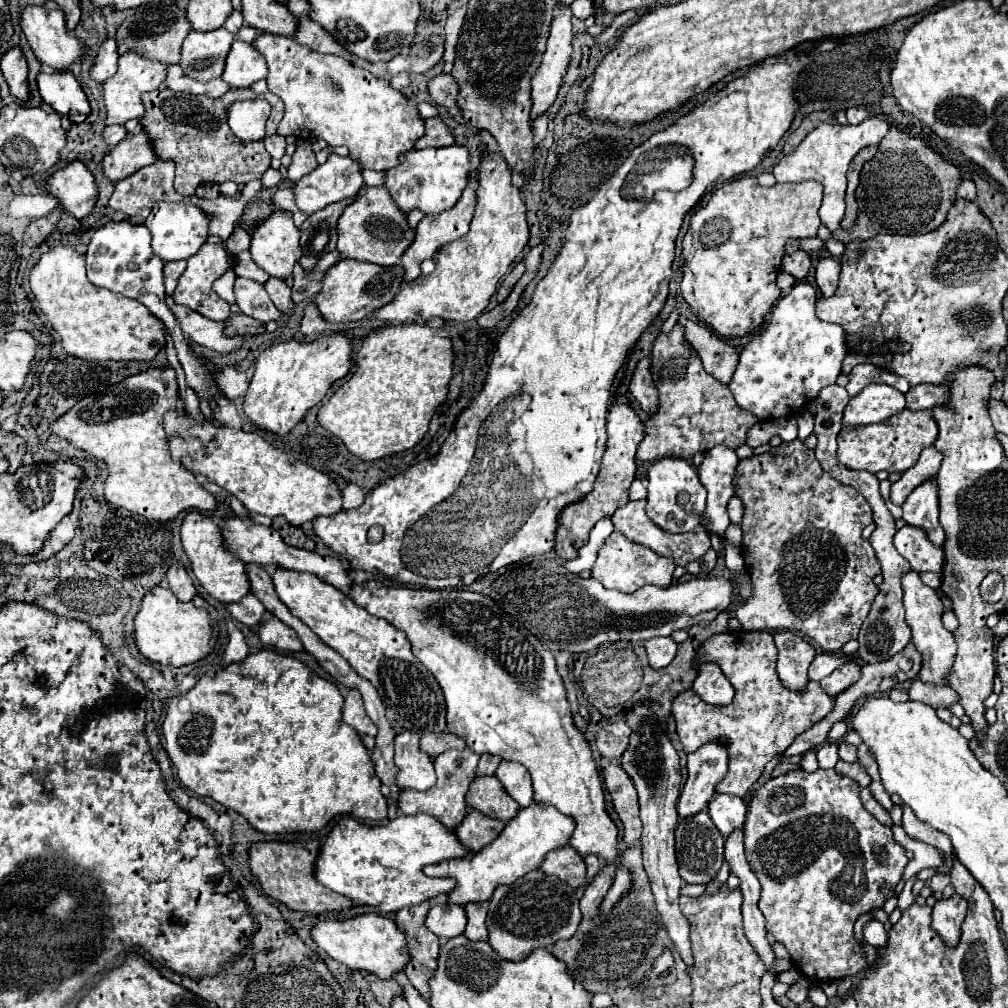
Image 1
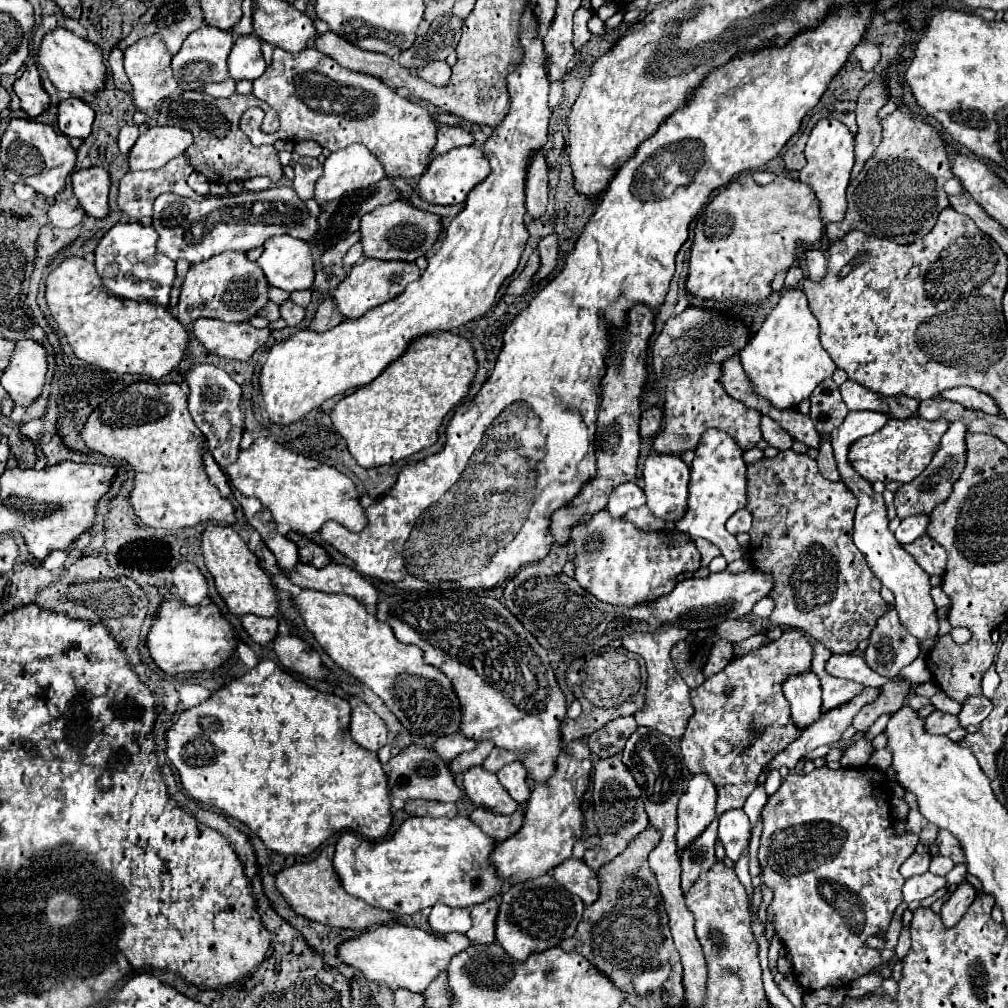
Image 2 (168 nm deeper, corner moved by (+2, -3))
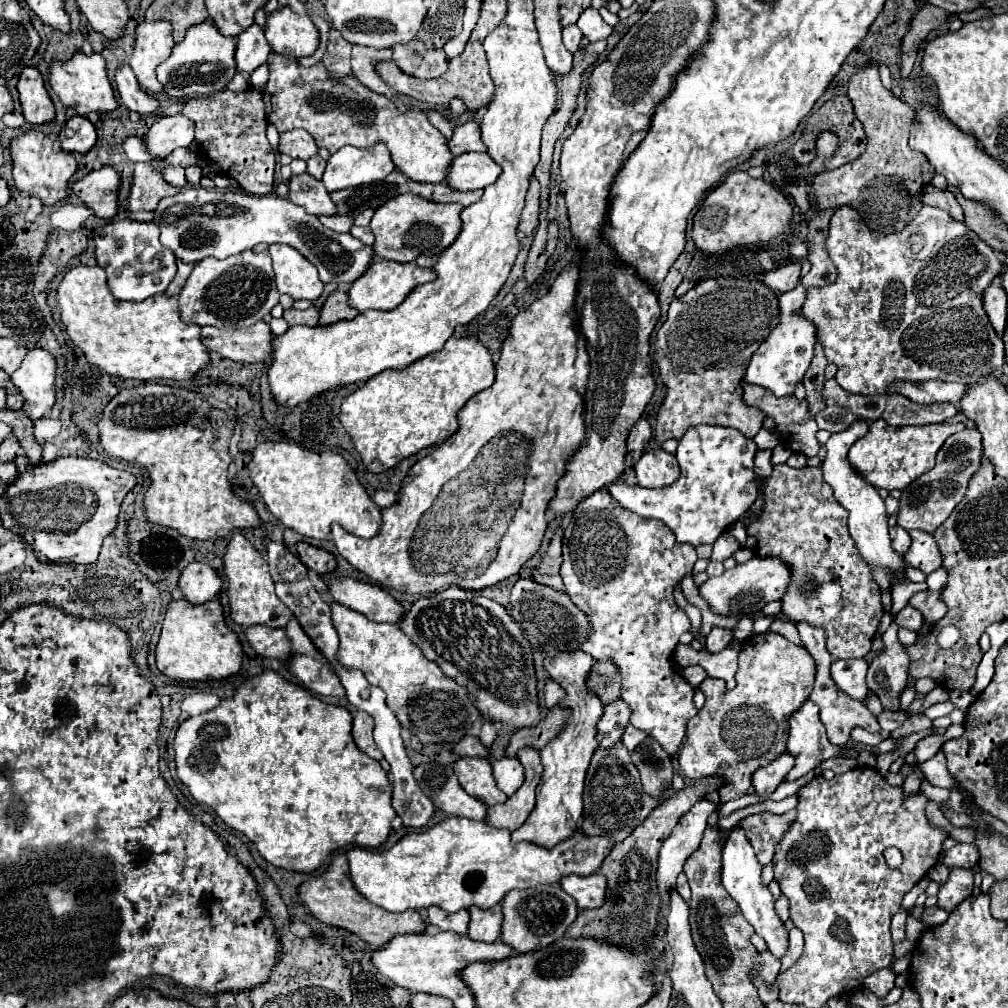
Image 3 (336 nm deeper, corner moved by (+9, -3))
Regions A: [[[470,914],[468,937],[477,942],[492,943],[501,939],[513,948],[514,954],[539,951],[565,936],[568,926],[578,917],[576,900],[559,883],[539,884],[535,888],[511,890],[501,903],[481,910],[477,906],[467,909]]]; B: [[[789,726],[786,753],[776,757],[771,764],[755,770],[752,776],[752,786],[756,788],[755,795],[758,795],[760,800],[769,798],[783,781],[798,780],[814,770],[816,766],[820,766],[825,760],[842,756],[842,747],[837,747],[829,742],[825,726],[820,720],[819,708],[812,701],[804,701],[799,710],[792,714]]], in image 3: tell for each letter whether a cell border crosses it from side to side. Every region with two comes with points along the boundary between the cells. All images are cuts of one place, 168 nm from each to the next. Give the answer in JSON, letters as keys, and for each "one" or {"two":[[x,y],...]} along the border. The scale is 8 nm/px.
{"A":{"two":[[501,903],[503,917],[500,927],[501,938]]},"B":{"two":[[786,753],[792,756],[794,763],[785,774],[785,780]]}}

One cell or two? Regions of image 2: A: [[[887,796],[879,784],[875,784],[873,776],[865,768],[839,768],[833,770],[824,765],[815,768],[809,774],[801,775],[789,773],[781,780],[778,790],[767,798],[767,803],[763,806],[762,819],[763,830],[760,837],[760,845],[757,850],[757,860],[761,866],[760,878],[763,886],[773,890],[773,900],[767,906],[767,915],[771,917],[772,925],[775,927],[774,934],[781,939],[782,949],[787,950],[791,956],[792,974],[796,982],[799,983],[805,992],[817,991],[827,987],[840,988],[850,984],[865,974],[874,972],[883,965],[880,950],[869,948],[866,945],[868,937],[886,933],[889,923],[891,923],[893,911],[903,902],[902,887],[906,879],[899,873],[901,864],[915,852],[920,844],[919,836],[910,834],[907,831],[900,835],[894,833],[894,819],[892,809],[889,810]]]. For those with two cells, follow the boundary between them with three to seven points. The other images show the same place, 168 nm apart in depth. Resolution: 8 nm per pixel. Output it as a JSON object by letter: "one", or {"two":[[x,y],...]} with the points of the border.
{"A":"one"}

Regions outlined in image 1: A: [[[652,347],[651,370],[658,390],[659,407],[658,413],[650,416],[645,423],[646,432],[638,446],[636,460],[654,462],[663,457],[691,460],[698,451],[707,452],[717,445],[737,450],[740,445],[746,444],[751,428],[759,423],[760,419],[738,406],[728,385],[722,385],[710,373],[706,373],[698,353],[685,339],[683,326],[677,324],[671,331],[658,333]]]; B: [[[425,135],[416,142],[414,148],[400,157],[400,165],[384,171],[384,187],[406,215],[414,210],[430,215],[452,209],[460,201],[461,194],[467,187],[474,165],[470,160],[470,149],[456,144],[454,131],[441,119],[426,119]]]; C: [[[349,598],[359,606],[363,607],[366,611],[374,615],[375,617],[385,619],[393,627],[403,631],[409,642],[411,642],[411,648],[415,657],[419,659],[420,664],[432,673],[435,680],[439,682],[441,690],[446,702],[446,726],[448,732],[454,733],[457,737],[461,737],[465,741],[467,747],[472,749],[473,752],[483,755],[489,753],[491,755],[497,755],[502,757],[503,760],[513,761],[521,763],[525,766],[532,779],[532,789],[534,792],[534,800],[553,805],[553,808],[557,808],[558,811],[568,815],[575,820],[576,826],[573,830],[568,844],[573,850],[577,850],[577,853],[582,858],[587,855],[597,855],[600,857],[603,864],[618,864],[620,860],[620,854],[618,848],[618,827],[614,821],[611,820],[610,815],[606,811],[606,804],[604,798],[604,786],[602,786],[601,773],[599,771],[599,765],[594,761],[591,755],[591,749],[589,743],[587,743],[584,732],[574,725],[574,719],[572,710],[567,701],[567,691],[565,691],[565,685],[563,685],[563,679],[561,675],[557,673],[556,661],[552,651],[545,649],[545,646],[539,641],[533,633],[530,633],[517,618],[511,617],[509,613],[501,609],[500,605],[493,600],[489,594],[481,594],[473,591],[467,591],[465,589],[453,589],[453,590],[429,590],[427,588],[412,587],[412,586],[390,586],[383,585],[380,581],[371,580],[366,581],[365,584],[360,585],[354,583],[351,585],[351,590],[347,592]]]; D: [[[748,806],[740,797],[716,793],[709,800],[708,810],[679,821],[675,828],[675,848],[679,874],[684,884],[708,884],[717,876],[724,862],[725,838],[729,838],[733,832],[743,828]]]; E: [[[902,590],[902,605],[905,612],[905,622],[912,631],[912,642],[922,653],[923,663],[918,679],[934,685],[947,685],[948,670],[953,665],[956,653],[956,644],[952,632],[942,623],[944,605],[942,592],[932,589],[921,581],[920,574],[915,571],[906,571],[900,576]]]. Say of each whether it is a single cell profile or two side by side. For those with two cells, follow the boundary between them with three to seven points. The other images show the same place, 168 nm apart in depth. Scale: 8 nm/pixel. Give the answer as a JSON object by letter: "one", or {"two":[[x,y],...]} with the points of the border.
{"A":"one","B":{"two":[[455,144],[421,149],[413,148]]},"C":"one","D":{"two":[[708,810],[713,824],[724,838]]},"E":"one"}

